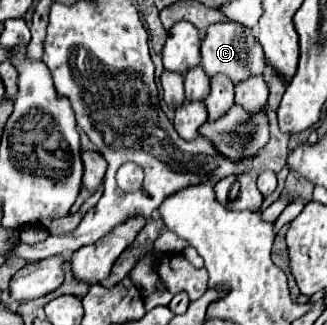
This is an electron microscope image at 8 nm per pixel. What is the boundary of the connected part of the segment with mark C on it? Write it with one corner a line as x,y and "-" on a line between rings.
221,22
209,26
203,42
201,42
201,68
207,72
209,78
217,74
225,74
233,80
233,84
239,84
251,76
261,76
265,70
265,54
261,44
255,40
249,28
245,28
239,22

